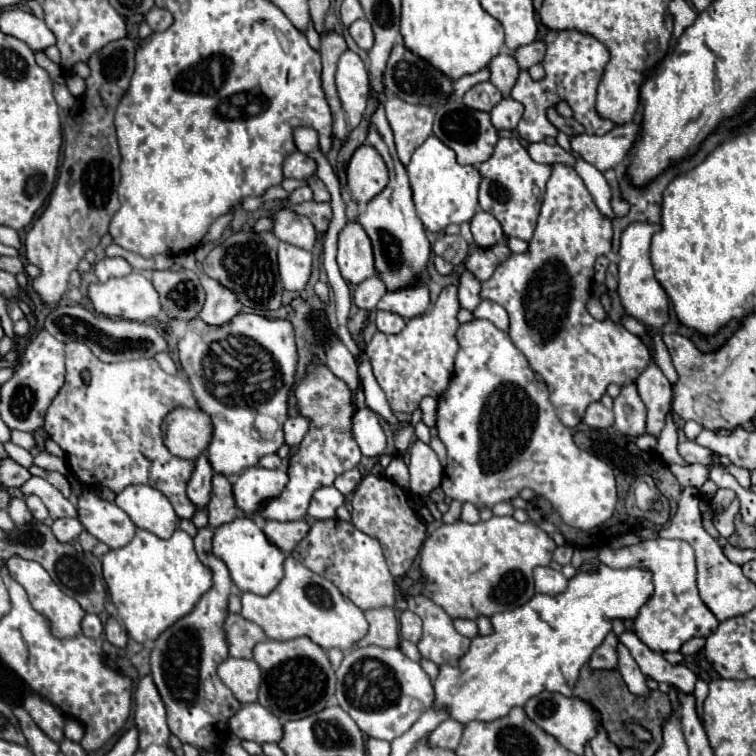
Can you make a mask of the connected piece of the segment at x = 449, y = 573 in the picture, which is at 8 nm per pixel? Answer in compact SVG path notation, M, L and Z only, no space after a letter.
M492 516L490 520L478 524L468 524L462 520L456 524L442 524L424 540L420 548L420 580L424 584L422 594L444 608L450 618L476 620L480 616L490 618L496 612L514 610L516 606L524 606L524 602L536 594L532 570L536 566L548 566L552 562L554 548L552 538L534 522L520 524L512 516Z

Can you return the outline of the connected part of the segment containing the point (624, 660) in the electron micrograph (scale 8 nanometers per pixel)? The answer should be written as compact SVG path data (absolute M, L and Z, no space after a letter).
M620 642L618 646L618 670L626 682L626 686L630 688L632 694L640 694L640 696L648 696L648 686L646 686L646 678L642 674L642 670L638 668L636 660L632 658L630 650Z

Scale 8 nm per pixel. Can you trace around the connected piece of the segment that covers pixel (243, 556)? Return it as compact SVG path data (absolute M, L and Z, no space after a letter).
M236 518L228 524L222 524L214 530L214 542L212 542L212 552L224 560L224 564L230 570L230 576L234 580L234 584L242 590L242 592L252 592L252 594L260 594L266 596L268 592L272 592L278 582L284 576L284 558L286 554L272 544L266 534L260 530L260 526L254 522L254 518Z

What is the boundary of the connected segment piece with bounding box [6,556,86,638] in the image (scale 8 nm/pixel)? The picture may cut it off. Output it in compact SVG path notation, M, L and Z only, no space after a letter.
M12 556L8 562L6 562L8 570L10 570L10 576L26 590L28 598L30 598L30 604L32 608L42 614L44 618L48 618L50 622L50 630L56 638L74 638L74 636L80 636L82 630L80 630L80 618L84 618L84 610L82 606L74 600L74 598L68 598L50 578L50 574L38 564L38 562L32 562L32 560L24 560L20 556Z

